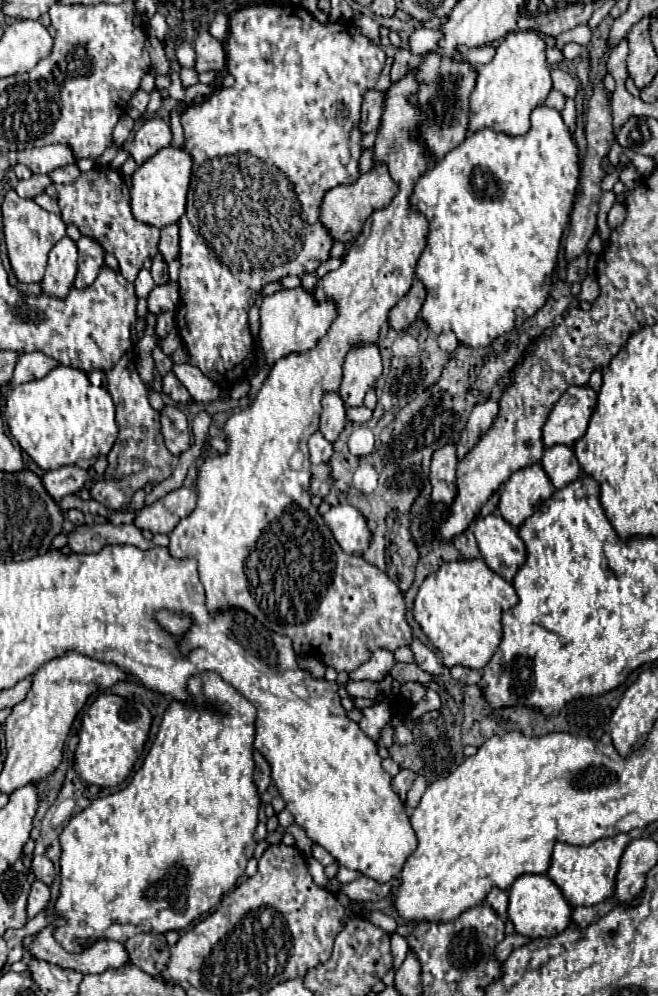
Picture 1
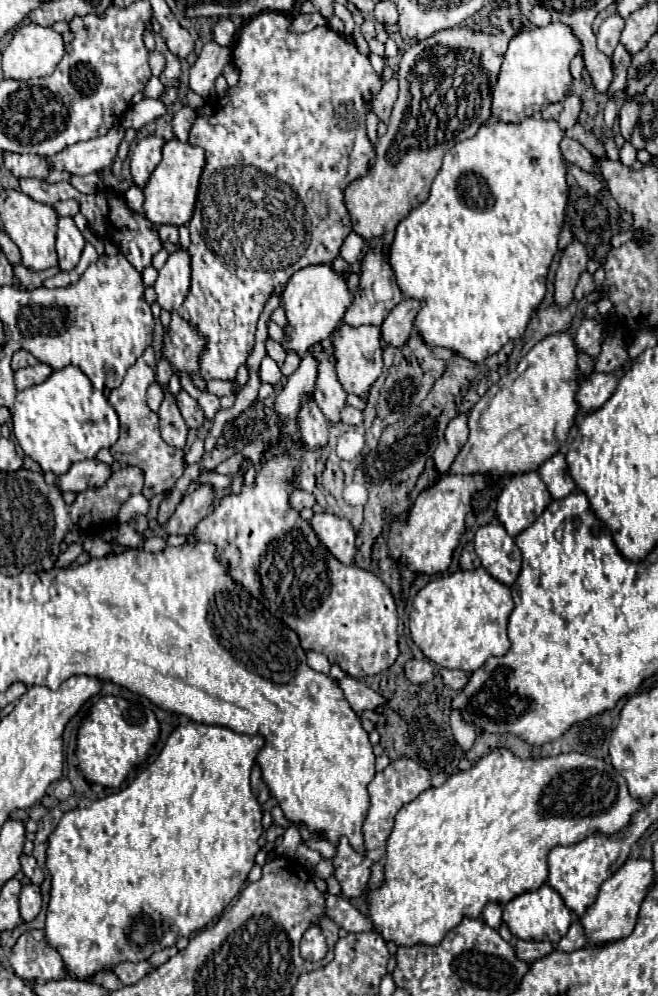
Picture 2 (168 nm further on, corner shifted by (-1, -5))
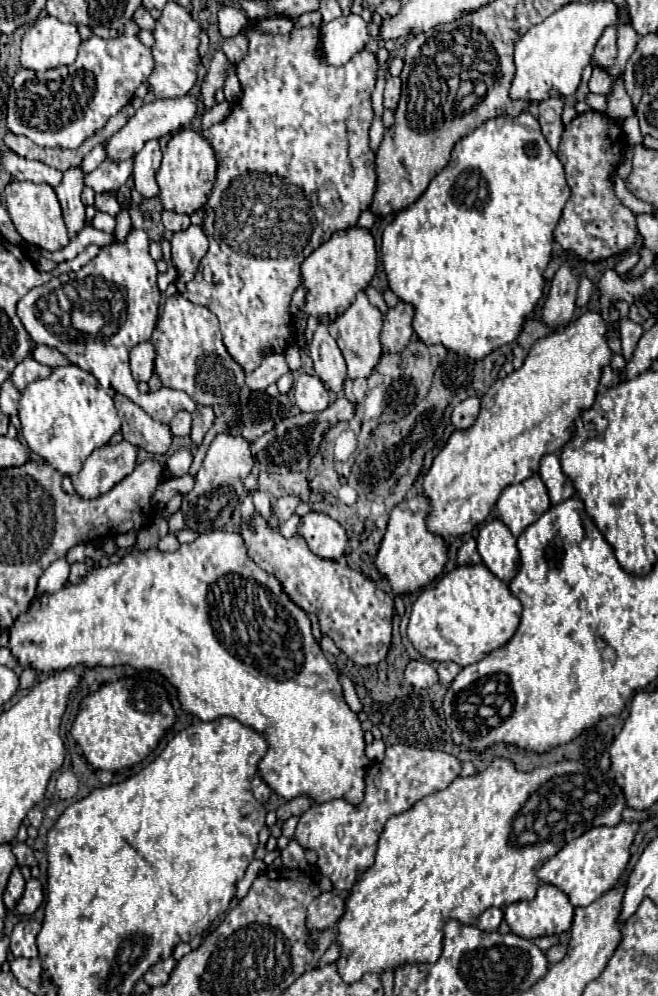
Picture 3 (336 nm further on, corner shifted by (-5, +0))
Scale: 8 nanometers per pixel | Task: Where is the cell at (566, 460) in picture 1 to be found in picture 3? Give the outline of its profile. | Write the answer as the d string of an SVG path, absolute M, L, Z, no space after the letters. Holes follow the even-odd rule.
M547 455L541 459L539 477L543 479L543 483L547 487L547 493L551 497L551 505L567 501L575 493L569 477L561 471L557 455Z

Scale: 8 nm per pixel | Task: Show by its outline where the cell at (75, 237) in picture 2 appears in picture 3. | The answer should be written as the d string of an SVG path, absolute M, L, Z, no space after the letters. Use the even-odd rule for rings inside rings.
M81 167L67 169L63 173L61 183L55 187L71 239L85 227L85 205L81 201L83 187L85 187L85 173Z

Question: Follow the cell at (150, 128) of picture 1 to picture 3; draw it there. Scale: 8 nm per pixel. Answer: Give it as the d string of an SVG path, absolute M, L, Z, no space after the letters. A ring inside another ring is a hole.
M147 141L145 147L133 157L133 183L135 189L145 197L157 197L159 195L159 185L155 181L155 173L161 165L161 149L159 141Z

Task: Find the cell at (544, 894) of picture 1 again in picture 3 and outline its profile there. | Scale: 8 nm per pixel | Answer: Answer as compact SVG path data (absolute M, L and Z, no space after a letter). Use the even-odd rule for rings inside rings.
M539 885L535 899L505 907L505 921L511 931L525 939L557 935L569 931L573 923L573 905L555 885Z

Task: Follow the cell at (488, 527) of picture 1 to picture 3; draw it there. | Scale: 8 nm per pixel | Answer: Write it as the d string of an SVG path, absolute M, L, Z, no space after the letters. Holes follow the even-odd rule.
M495 519L481 527L477 535L477 549L485 567L503 583L509 583L519 571L519 551L515 537L507 525L503 525L503 521Z

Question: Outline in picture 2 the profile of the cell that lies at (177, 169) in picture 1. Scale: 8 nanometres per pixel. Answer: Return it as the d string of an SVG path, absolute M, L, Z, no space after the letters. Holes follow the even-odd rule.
M169 140L163 146L163 160L159 162L159 166L155 168L155 172L151 174L151 178L143 188L143 194L145 194L143 210L145 210L145 216L155 226L163 226L163 224L183 226L191 220L203 166L205 166L205 156L203 156L203 150L199 150L197 146L191 146L179 140Z

